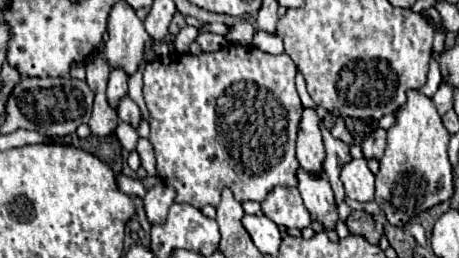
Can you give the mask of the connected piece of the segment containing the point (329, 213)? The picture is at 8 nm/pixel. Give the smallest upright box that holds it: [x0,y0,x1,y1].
[296,167,338,229]

